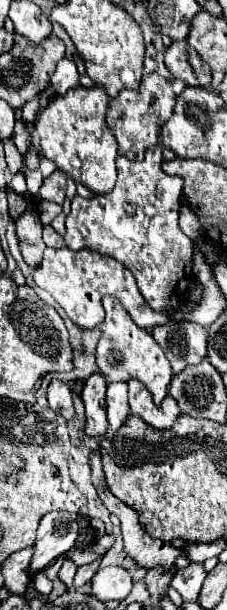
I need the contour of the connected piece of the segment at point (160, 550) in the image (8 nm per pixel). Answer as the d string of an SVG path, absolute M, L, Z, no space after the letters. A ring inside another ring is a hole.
M92 450L92 454L90 454L90 466L92 466L92 484L94 484L94 488L98 490L98 496L102 498L104 506L106 506L110 512L114 512L114 514L120 518L120 522L122 522L122 538L124 538L124 548L126 548L128 556L132 556L132 558L134 558L140 566L144 566L144 568L154 568L154 566L170 568L182 552L180 552L178 548L174 548L172 544L168 544L168 542L164 542L164 540L156 540L156 538L152 538L148 532L144 532L144 528L142 528L140 522L138 522L138 512L132 510L130 506L126 506L124 502L120 502L120 500L108 490L106 480L104 480L104 472L102 472L102 460L100 460L100 452L98 452L98 450Z

